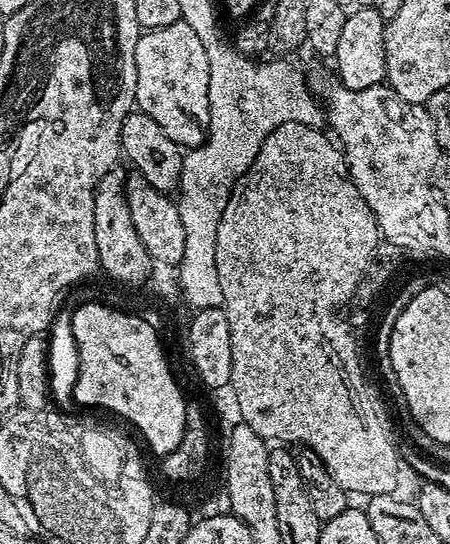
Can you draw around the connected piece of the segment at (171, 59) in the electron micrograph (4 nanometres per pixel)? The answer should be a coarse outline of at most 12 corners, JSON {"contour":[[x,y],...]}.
{"contour":[[185,22],[137,41],[135,107],[184,149],[209,129],[209,57]]}

